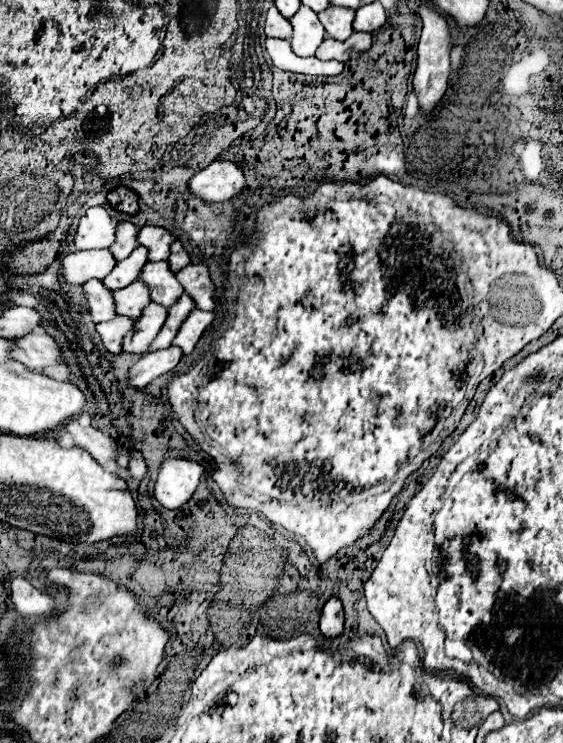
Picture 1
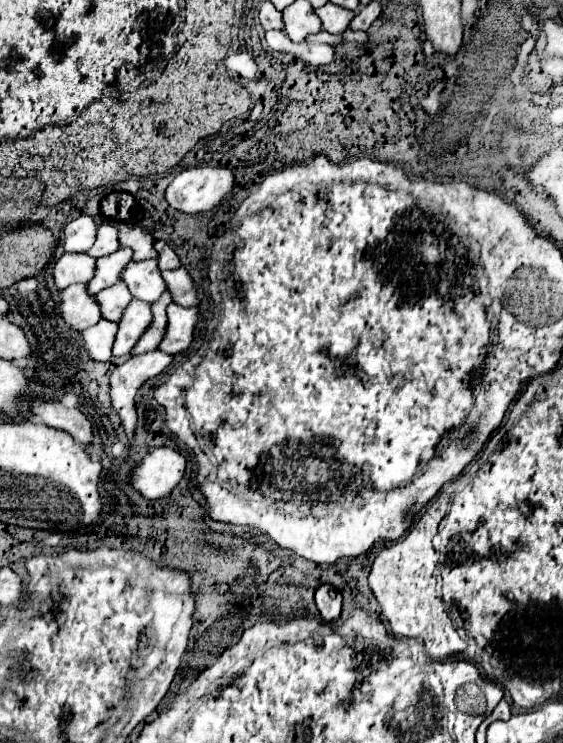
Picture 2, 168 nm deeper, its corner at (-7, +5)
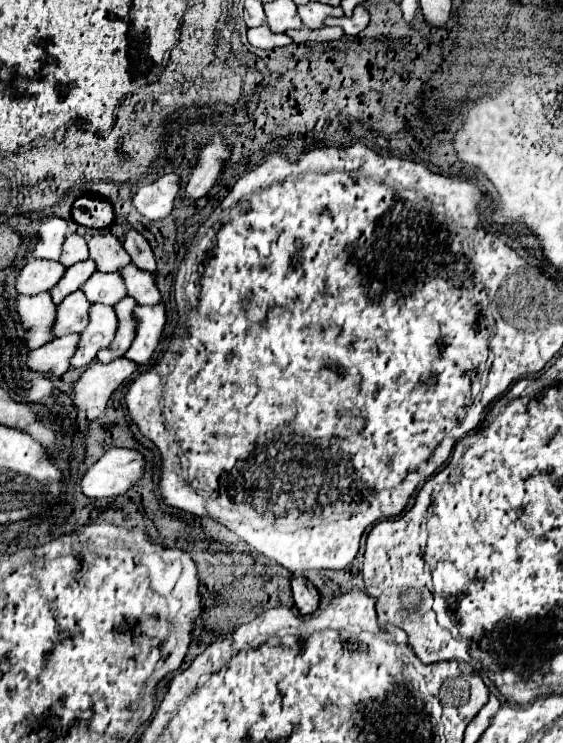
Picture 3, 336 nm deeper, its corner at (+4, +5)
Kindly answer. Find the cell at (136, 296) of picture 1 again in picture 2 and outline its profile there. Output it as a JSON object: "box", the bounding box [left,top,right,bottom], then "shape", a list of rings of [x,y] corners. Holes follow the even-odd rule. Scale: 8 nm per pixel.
{"box":[93,282,133,322],"shape":[[[117,282],[117,284],[97,292],[93,296],[93,300],[99,306],[101,318],[105,318],[109,322],[119,322],[119,316],[123,314],[123,308],[133,300],[133,296],[129,296],[127,288],[123,288],[123,282]]]}

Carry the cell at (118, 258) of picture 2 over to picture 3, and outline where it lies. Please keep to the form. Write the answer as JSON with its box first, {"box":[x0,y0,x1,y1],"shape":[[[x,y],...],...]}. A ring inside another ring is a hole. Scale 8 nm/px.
{"box":[52,260,96,304],"shape":[[[84,260],[84,262],[78,262],[74,266],[70,266],[64,274],[64,278],[52,288],[52,298],[56,304],[60,304],[60,300],[64,300],[68,294],[76,292],[84,280],[88,280],[88,276],[92,276],[96,272],[96,264],[92,264],[92,260]]]}

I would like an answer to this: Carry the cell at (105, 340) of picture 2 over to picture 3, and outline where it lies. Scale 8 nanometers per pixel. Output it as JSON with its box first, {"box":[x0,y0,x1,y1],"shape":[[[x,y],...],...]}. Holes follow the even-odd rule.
{"box":[28,332,80,376],"shape":[[[78,332],[56,338],[28,354],[28,368],[36,372],[50,372],[54,376],[62,376],[70,368],[70,358],[74,356],[78,344],[80,344]]]}

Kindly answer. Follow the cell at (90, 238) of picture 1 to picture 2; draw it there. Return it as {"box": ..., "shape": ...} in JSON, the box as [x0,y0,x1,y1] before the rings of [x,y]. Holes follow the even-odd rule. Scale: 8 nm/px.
{"box":[61,216,95,252],"shape":[[[79,216],[65,224],[61,246],[65,252],[87,252],[95,240],[95,234],[95,220],[91,216]]]}

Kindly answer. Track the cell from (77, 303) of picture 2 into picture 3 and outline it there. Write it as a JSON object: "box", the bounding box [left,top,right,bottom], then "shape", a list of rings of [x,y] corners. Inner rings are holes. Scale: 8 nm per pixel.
{"box":[18,292,56,350],"shape":[[[42,292],[36,296],[18,296],[18,316],[22,320],[22,324],[26,326],[26,344],[30,350],[44,346],[48,340],[54,340],[56,336],[52,334],[52,322],[56,320],[56,304],[52,304],[52,294],[50,292]]]}

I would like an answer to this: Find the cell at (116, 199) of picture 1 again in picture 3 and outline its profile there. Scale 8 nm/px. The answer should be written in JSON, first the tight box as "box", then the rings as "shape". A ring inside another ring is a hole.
{"box":[72,194,114,228],"shape":[[[84,194],[72,206],[72,220],[88,228],[108,228],[114,218],[112,204],[100,196]]]}

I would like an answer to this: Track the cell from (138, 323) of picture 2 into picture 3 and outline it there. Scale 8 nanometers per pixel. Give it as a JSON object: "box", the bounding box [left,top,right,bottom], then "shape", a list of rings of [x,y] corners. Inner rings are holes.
{"box":[72,304,116,368],"shape":[[[94,304],[90,310],[90,324],[82,332],[76,354],[72,356],[72,366],[82,368],[96,360],[100,348],[106,348],[116,336],[116,310],[114,306]]]}

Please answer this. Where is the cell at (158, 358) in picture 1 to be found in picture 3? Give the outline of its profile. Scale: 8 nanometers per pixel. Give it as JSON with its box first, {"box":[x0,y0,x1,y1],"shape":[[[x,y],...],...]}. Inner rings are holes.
{"box":[72,358,140,412],"shape":[[[116,358],[110,364],[96,362],[76,382],[72,402],[84,410],[98,408],[100,412],[104,412],[114,390],[124,380],[128,380],[138,368],[140,364],[132,364],[132,360],[128,358]]]}

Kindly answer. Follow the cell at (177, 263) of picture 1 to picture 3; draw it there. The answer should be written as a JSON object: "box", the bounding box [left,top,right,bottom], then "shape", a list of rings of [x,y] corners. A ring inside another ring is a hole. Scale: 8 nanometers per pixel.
{"box":[124,230,156,272],"shape":[[[130,230],[130,232],[124,236],[124,248],[126,248],[126,252],[130,254],[134,266],[138,266],[140,270],[156,272],[156,256],[154,256],[154,252],[152,252],[148,240],[146,240],[140,232]]]}

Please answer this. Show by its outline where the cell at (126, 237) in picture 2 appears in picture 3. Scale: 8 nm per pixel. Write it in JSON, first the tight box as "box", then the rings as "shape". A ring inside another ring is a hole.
{"box":[88,234,130,272],"shape":[[[96,234],[88,242],[90,258],[96,262],[100,272],[116,272],[128,266],[130,256],[124,252],[122,240],[114,234]]]}

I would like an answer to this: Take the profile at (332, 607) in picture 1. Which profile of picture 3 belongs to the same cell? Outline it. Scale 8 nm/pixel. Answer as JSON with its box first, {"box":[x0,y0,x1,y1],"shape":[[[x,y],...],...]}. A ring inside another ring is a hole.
{"box":[292,578,320,614],"shape":[[[306,578],[292,580],[292,596],[294,596],[294,602],[302,614],[314,614],[320,606],[320,592]]]}

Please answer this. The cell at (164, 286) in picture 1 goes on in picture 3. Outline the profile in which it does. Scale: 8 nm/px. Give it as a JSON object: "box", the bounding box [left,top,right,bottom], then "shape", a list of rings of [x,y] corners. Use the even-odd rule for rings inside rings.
{"box":[82,272,128,304],"shape":[[[94,272],[82,290],[92,304],[116,304],[128,294],[124,288],[124,278],[118,272]]]}

